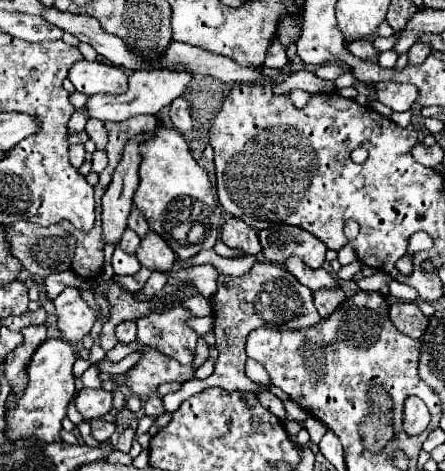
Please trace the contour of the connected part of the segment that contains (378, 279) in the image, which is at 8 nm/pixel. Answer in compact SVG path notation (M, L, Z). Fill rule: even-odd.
M377 271L375 275L371 275L371 277L361 277L361 279L355 281L355 283L357 283L357 287L359 287L361 291L379 291L379 287L381 287L383 283L389 283L389 281L391 281L391 277L389 277L387 273Z

